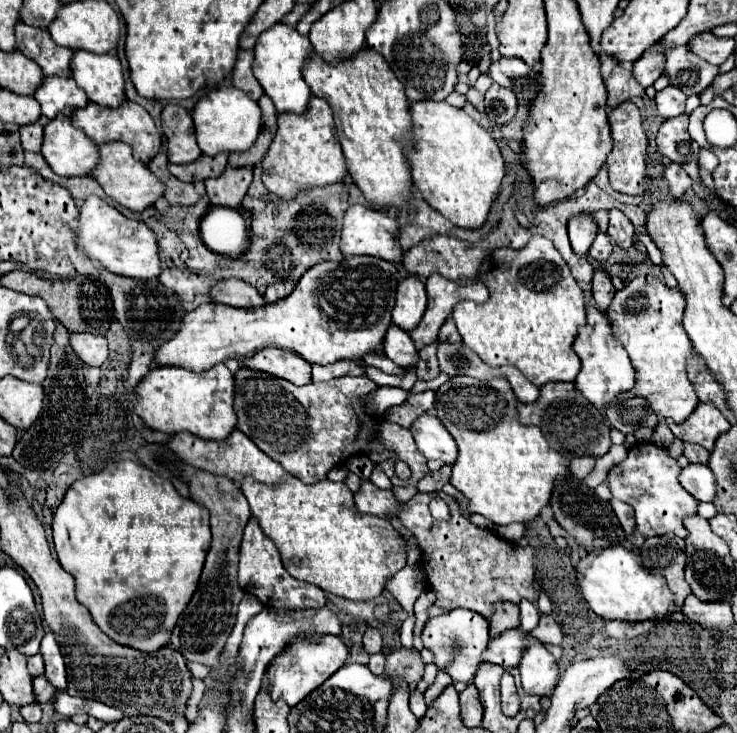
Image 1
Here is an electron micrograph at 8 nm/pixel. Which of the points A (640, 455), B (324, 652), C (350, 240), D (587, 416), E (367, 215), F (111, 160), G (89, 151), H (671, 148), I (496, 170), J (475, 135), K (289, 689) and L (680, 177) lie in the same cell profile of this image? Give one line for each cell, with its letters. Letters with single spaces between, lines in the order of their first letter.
A
B K
C E
D
F
G
H
I J
L

